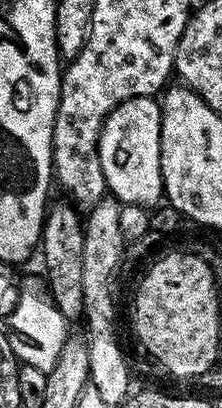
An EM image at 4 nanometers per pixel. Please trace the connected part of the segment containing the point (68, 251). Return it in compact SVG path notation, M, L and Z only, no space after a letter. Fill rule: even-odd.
M68 203L57 204L45 213L45 222L41 226L39 252L45 255L43 275L48 280L49 295L53 304L68 322L82 319L83 306L83 238L85 225L82 217L77 217ZM66 204L66 205L65 205ZM69 208L70 209L69 209ZM73 212L74 213L73 213Z

